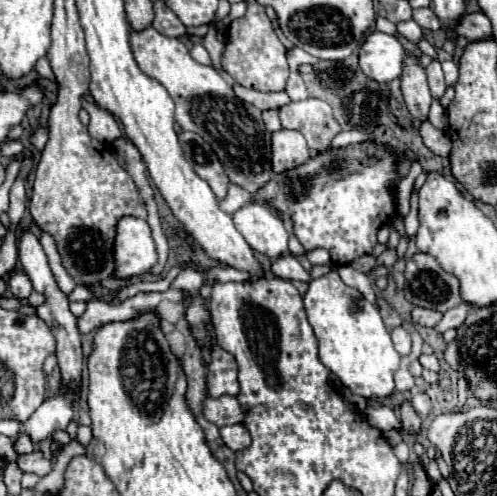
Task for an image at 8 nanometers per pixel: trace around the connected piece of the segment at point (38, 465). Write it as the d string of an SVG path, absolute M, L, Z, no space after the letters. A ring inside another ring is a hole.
M36 451L30 453L30 455L18 457L16 463L18 463L18 467L20 467L22 473L36 473L38 477L44 477L44 475L48 475L52 471L50 461L44 459L42 453L36 453Z

